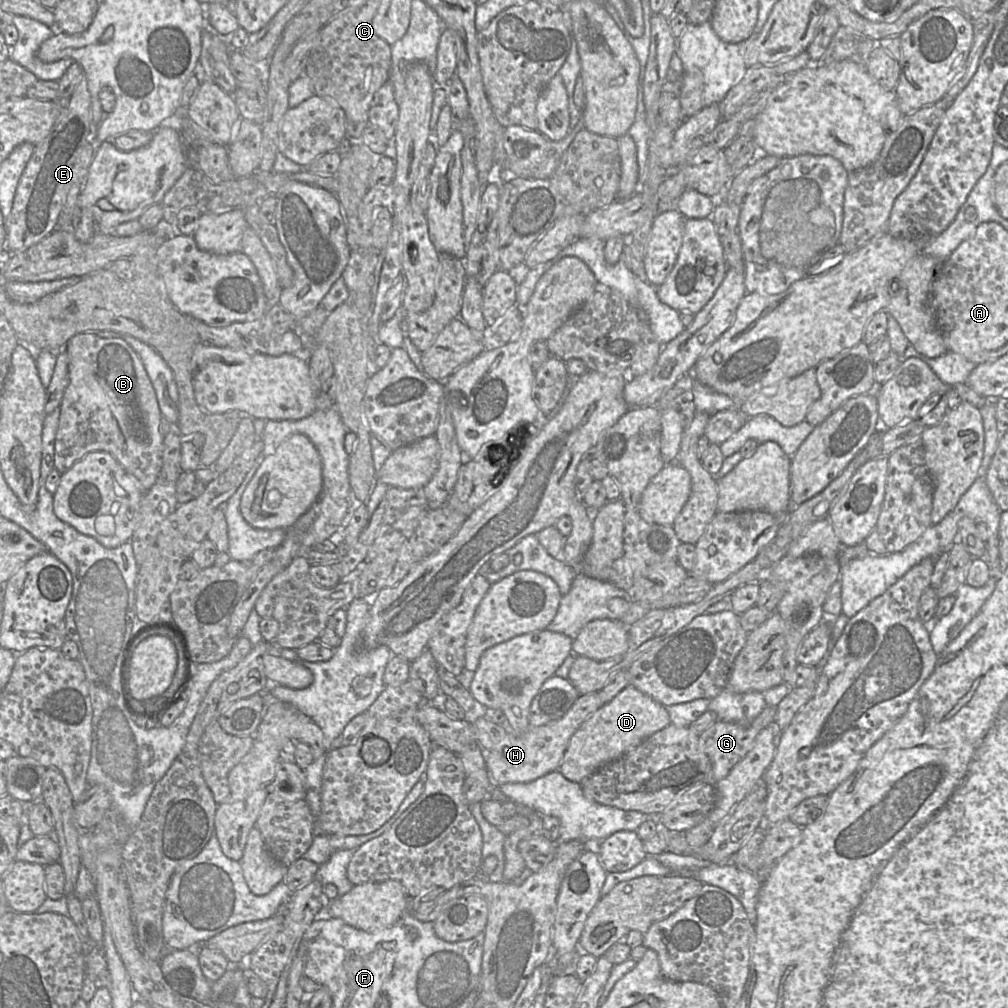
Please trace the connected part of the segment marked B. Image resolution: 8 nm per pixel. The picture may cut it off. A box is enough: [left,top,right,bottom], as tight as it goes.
[54,332,163,489]

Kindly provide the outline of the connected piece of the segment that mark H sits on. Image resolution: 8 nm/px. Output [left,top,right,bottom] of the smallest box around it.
[469,692,599,786]

